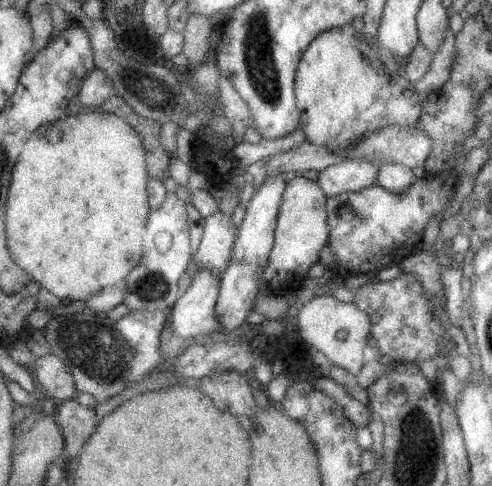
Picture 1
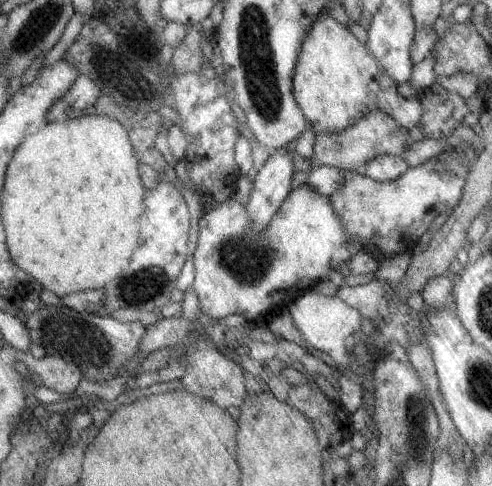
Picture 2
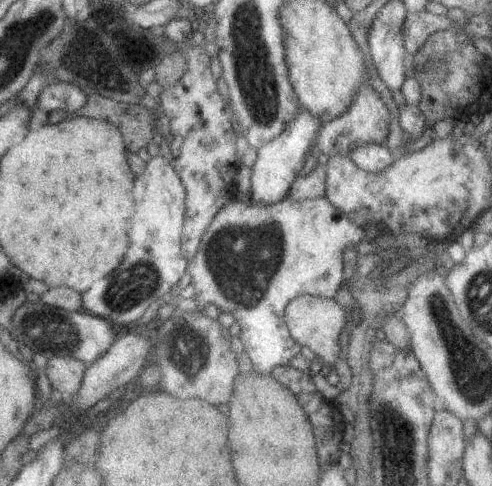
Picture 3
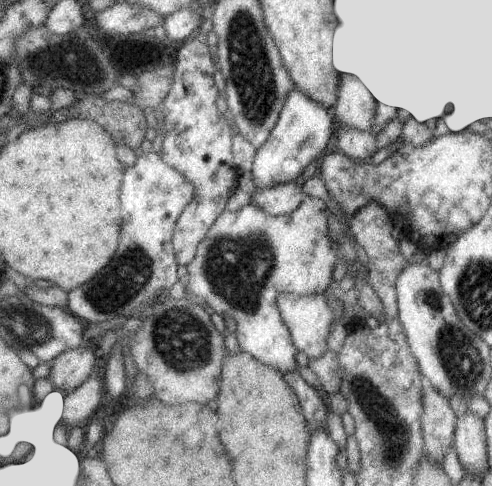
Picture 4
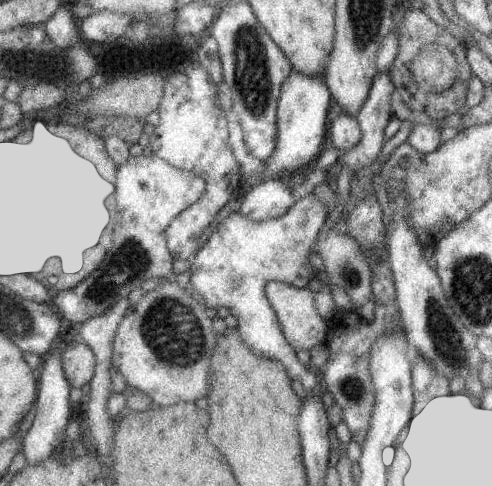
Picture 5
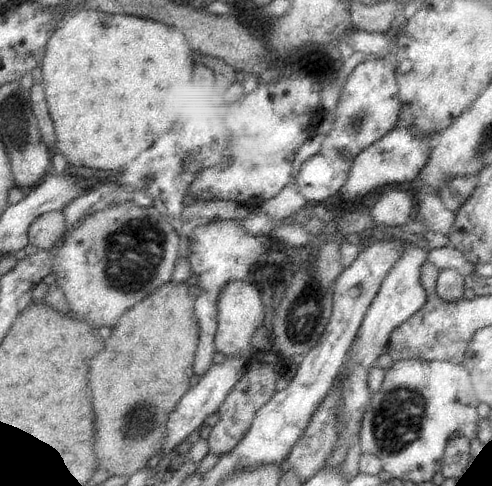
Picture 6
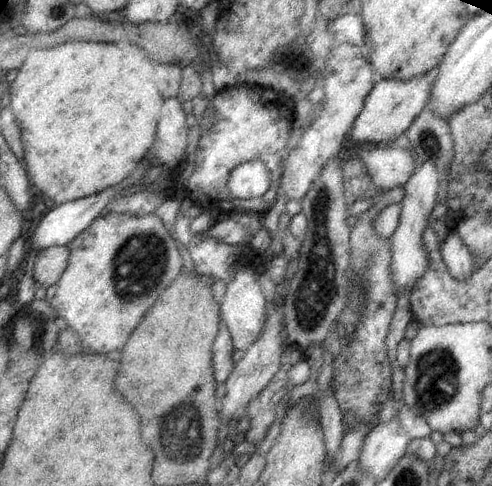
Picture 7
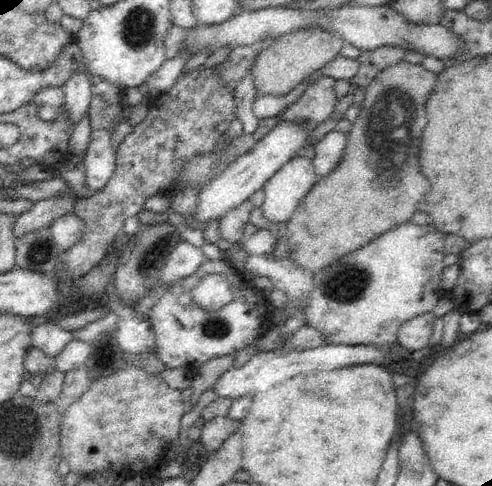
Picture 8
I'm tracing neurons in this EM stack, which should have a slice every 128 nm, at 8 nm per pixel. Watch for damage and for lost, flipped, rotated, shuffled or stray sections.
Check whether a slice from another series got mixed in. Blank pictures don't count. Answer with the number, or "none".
none

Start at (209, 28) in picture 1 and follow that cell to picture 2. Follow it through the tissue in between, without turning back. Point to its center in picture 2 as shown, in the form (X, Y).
(187, 58)

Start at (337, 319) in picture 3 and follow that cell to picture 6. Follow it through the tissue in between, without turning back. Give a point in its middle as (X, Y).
(240, 313)

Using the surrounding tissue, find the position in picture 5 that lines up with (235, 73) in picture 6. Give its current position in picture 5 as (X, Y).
(130, 118)

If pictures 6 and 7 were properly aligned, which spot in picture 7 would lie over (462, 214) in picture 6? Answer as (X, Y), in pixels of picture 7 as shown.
(452, 172)

